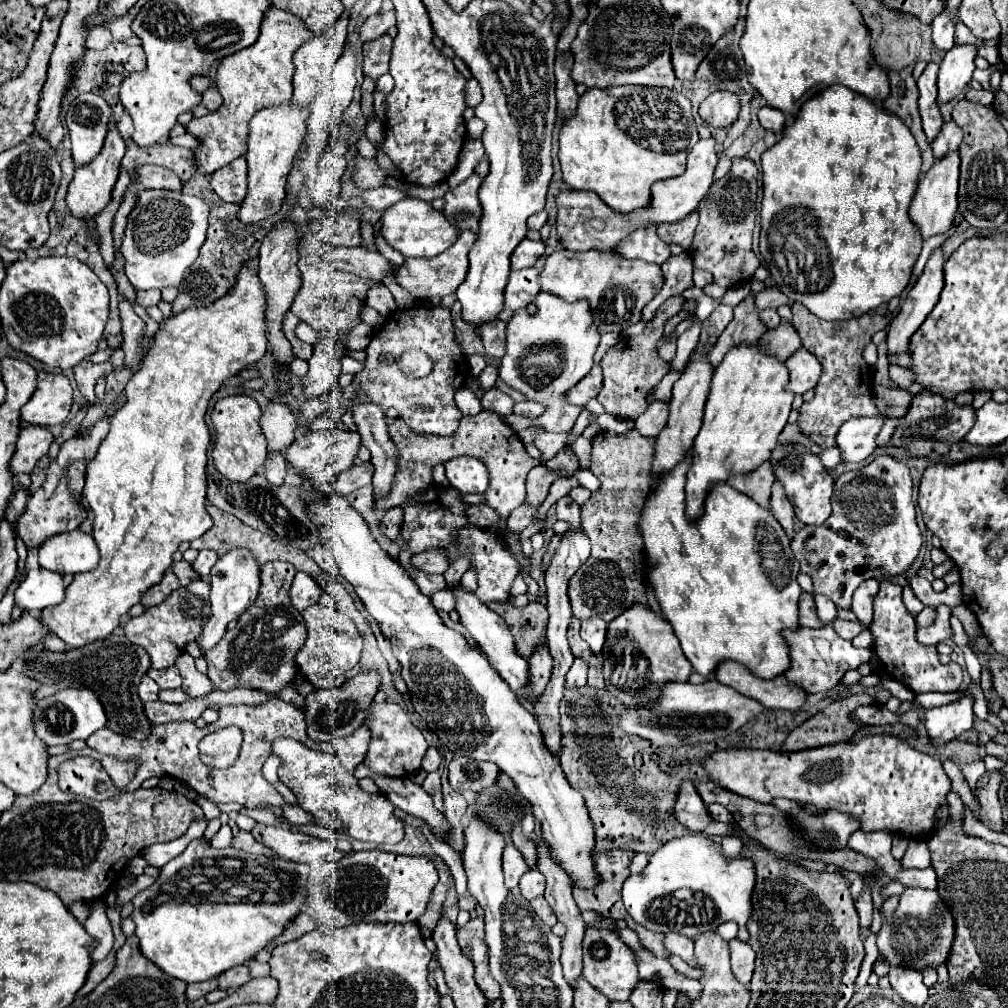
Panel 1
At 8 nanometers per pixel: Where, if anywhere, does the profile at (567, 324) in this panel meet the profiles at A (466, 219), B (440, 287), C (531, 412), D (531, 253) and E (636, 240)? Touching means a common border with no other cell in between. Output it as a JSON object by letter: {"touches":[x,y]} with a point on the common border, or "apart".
{"A":"apart","B":"apart","C":{"touches":[539,403]},"D":"apart","E":"apart"}

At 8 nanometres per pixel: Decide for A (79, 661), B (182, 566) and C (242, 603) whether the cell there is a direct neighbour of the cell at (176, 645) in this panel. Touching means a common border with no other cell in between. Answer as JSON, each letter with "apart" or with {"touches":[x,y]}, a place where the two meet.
{"A":{"touches":[137,644]},"B":{"touches":[190,582]},"C":{"touches":[209,608]}}

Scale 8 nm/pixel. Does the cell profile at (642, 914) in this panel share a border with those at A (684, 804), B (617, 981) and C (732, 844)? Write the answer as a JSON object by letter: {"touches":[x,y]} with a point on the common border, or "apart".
{"A":{"touches":[702,833]},"B":"apart","C":{"touches":[726,854]}}

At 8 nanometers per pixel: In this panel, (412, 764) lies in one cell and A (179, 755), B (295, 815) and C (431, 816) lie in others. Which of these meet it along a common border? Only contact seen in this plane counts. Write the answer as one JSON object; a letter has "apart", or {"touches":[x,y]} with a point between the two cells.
{"A":{"touches":[370,739]},"B":"apart","C":{"touches":[383,772]}}

